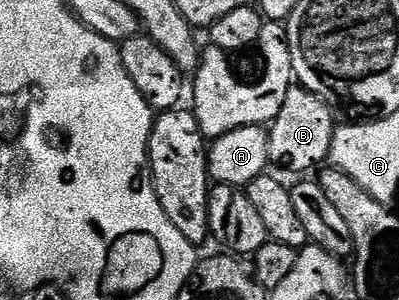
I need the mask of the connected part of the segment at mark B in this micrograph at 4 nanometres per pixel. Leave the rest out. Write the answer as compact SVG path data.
M297 84L290 86L288 90L287 96L285 96L284 105L281 109L281 112L277 114L277 116L274 118L274 121L271 123L270 129L269 129L269 158L271 165L274 165L275 167L278 165L286 170L290 170L292 172L304 172L306 170L310 170L314 167L316 167L318 164L323 165L328 159L329 154L331 150L331 142L334 139L334 131L336 129L336 121L334 122L335 113L333 112L333 109L327 105L326 102L320 100L318 96L316 96L314 93L308 92L306 89L304 89L302 86L299 86Z

